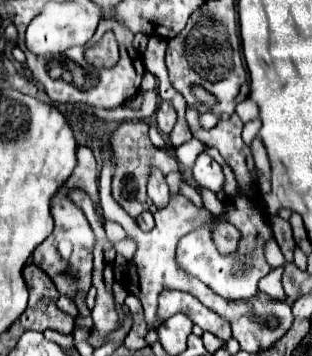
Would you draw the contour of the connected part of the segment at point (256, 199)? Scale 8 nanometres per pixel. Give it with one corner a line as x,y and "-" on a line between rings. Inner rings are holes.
192,107
186,109
186,121
188,121
190,131
196,139
200,139
204,145
216,147
220,151
220,155
226,159
226,163
234,163
234,175
236,175
236,181
238,181
238,195
236,195
236,201
234,199
224,201
224,213
222,215
214,217
210,223
204,223
202,227
194,229
192,233
188,233
180,239
178,251
176,251
176,261
184,271
198,277
202,283
206,283
220,297
232,299
232,301
252,299
252,297
258,295
258,281
264,275
268,275
270,269
272,269
266,263
266,257
264,257
264,245
266,245
268,239
272,239
272,229
270,229
270,221
266,217
266,211
262,207
260,191
256,187
256,171
254,171
252,153
240,137
242,121
234,113
228,121
218,121
216,127
212,127
210,131
204,131
198,123
198,113
-
224,221
232,223
234,227
238,227
242,231
242,241
240,241
238,253
232,253
232,255
218,253
218,249
216,249
216,245
210,237
212,227
218,225
218,223
224,223

